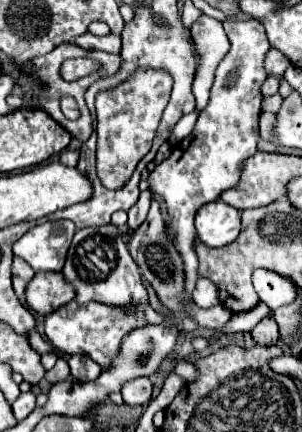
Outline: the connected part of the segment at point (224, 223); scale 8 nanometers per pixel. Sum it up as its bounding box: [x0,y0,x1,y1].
[196,199,242,247]

